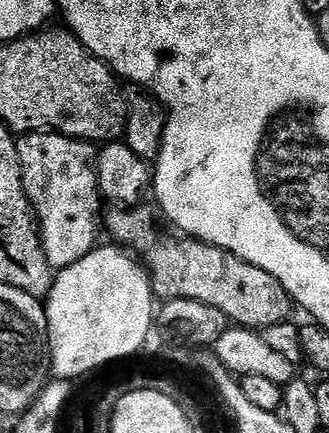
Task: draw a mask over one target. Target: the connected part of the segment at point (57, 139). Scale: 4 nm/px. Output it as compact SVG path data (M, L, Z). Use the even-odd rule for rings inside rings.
M44 130L21 135L17 144L24 192L38 220L44 256L48 256L51 270L63 270L84 260L100 242L98 150L95 143Z

